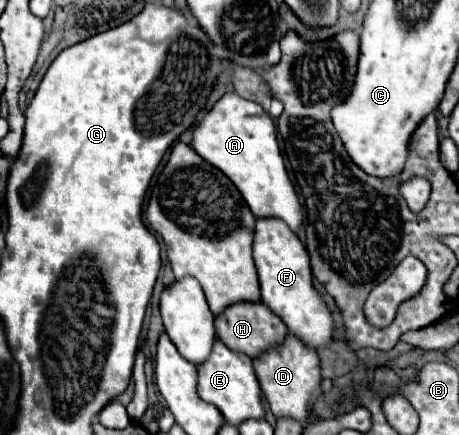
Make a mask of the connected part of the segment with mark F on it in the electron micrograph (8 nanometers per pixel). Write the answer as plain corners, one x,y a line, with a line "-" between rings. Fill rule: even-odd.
257,218
253,236
253,260
259,274
261,302
267,304
289,328
289,334
301,342
317,348
327,346
333,334
333,320
329,308
319,298
311,282
309,254
297,234
279,218

